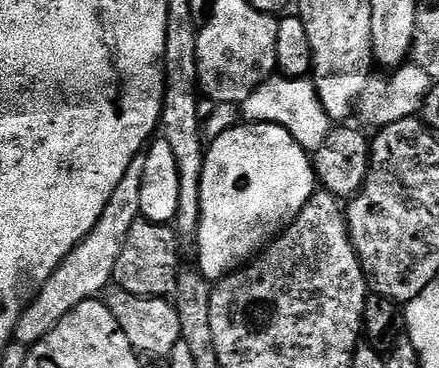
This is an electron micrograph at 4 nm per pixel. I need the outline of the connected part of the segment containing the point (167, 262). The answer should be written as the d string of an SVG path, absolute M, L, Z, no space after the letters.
M143 219L136 221L126 235L122 255L114 267L112 280L115 288L130 291L139 297L171 298L176 292L176 274L181 270L181 246L172 225L155 225Z

